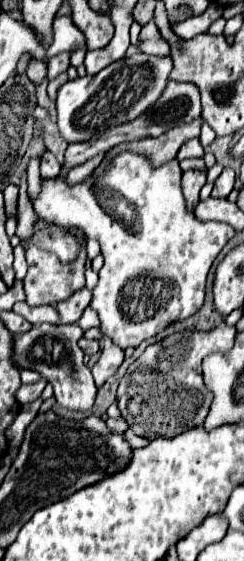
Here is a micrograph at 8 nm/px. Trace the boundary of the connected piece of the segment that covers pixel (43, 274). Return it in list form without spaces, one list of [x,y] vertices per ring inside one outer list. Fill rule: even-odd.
[[[29,247],[25,251],[27,255],[27,263],[29,263],[29,271],[23,279],[23,287],[25,287],[25,295],[27,295],[27,303],[33,307],[33,305],[41,305],[41,303],[47,303],[47,305],[55,305],[57,301],[61,299],[67,299],[73,291],[85,287],[85,249],[81,251],[79,259],[75,263],[61,263],[53,253],[47,253],[47,251],[41,251],[37,247]]]

